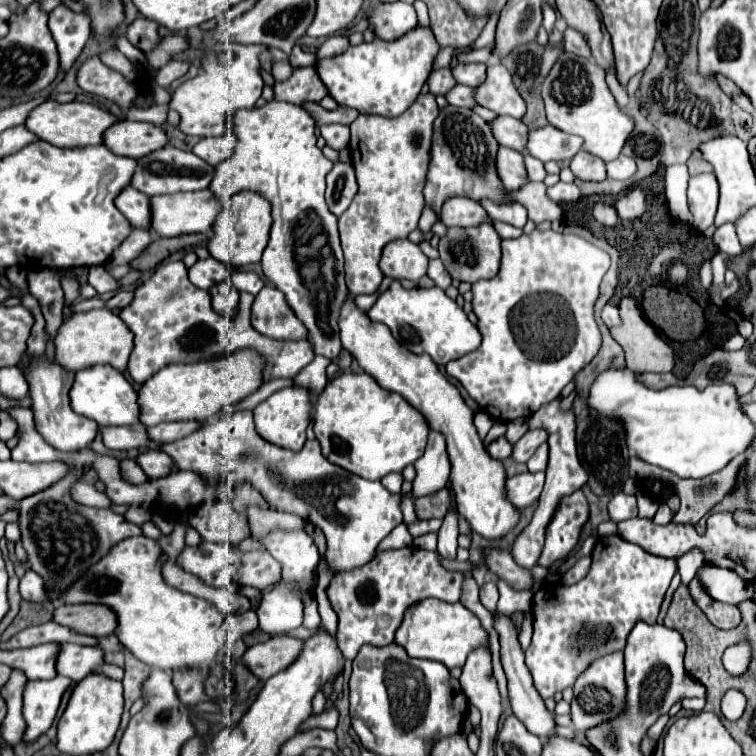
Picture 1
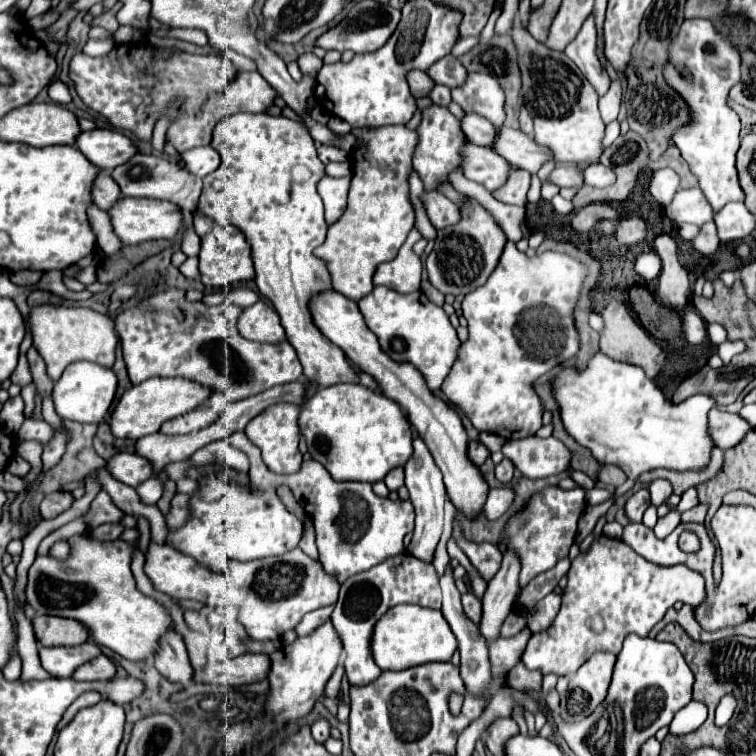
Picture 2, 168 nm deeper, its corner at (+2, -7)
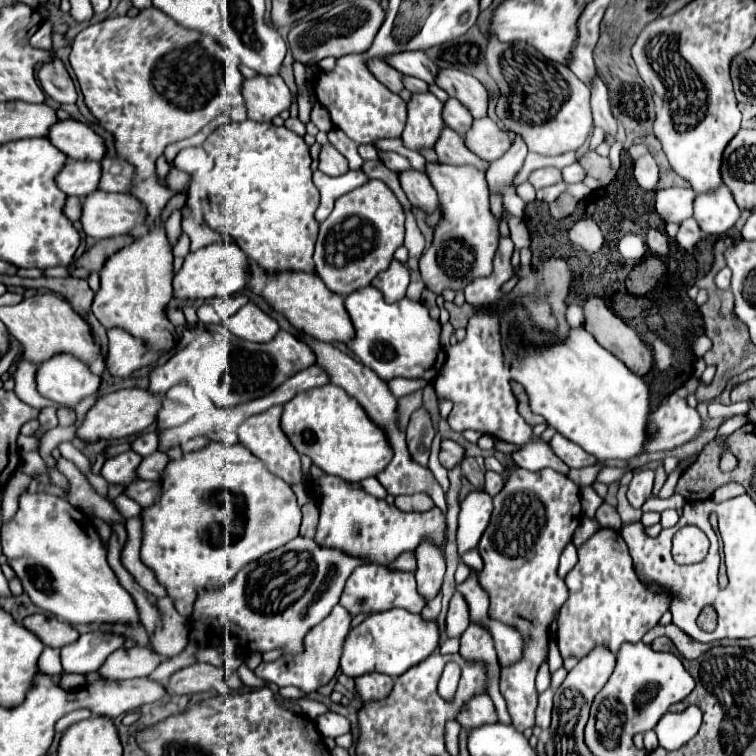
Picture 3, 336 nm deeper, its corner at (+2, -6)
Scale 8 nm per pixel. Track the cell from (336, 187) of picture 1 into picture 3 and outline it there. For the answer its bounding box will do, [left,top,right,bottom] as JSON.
[314,169,368,223]

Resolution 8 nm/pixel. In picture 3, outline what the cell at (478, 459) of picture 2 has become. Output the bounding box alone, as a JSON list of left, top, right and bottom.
[440,441,466,469]

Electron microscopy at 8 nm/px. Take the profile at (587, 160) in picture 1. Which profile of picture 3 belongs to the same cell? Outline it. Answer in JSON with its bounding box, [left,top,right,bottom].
[528,167,562,189]

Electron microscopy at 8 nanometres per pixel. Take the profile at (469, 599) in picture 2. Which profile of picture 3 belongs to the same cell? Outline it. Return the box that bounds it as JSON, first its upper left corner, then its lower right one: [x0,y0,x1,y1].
[446,591,470,637]

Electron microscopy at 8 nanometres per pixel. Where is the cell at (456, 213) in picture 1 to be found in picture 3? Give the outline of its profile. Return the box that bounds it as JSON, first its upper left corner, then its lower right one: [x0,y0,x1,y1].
[400,169,438,213]

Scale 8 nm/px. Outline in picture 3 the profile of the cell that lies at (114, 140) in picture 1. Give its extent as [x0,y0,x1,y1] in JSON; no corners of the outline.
[48,121,106,161]

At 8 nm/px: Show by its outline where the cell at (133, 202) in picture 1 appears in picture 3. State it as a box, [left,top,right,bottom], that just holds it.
[56,163,102,197]

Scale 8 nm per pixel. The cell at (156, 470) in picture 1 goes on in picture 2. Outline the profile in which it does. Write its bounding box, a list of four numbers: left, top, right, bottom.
[106,452,152,488]

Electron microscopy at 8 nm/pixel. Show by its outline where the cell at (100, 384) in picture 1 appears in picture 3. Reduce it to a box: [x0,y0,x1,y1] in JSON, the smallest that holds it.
[36,355,102,409]

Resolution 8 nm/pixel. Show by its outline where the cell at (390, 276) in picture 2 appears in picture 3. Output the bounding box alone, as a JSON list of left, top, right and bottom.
[372,259,410,303]

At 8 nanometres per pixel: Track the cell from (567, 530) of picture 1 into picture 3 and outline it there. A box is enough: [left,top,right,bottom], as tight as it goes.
[478,469,580,731]

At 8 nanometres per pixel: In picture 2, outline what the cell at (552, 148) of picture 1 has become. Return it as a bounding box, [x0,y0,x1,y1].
[492,126,550,172]

